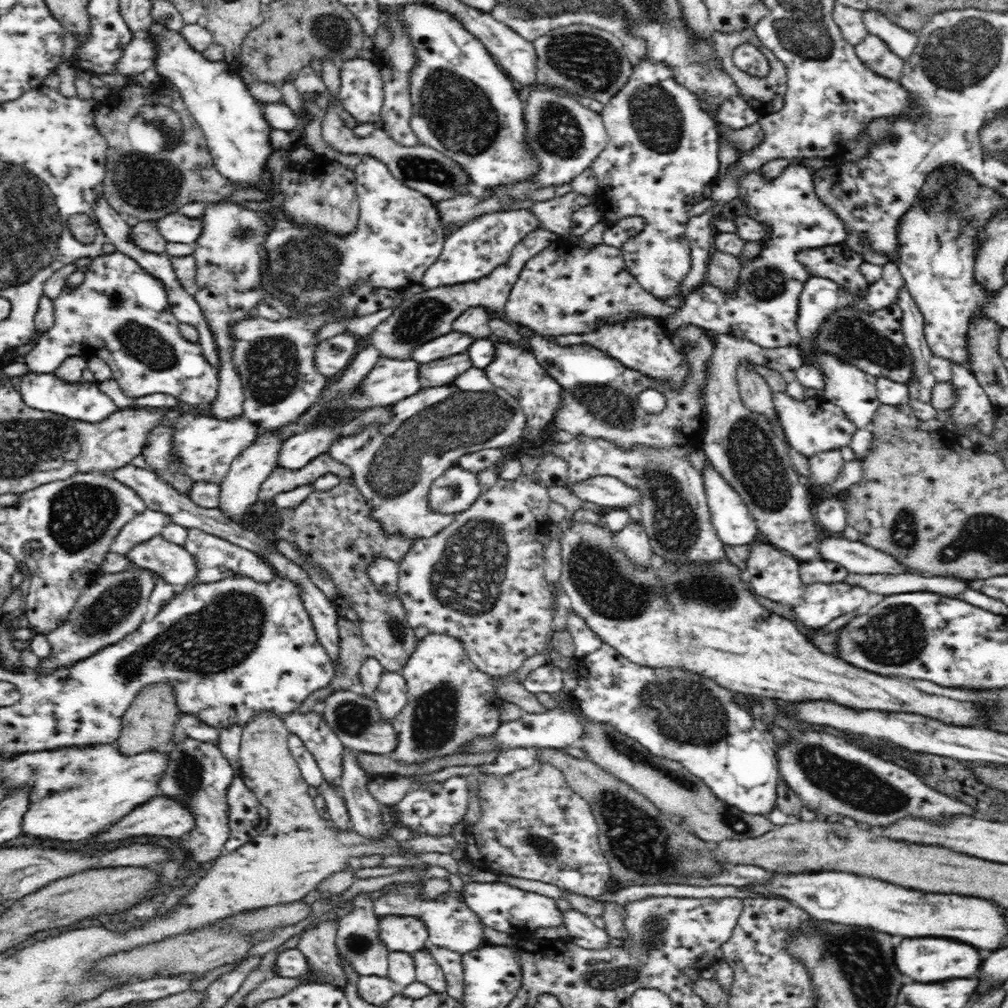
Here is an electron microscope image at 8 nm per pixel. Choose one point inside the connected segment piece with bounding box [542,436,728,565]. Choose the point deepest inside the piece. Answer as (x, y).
(675, 514)

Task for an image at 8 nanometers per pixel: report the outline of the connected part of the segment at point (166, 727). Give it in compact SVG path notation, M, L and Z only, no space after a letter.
M158 683L144 687L122 717L120 736L114 743L116 749L126 756L159 751L162 744L172 742L174 738L172 731L179 715L176 701L172 697L172 685Z

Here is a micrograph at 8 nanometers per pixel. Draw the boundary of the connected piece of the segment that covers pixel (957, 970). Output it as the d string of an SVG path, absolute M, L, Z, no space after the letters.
M906 938L894 950L894 958L898 970L916 982L942 982L950 978L968 978L978 974L982 966L976 948L962 942L944 940L944 938Z

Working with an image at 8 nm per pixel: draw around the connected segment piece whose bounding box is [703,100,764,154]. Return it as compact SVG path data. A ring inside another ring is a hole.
M705 100L703 104L705 104L706 112L710 114L712 121L714 121L714 129L718 133L719 139L724 139L724 143L730 145L730 147L734 147L736 151L742 151L742 154L744 154L744 152L748 152L764 140L762 127L757 122L746 128L734 130L717 120L717 106L707 104Z

